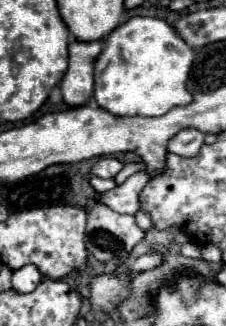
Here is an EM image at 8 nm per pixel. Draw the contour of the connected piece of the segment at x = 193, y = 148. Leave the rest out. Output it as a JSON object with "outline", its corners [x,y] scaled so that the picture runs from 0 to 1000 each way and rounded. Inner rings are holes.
{"outline":[[[805,396],[752,426],[743,463],[796,482],[867,482],[894,445],[903,445],[903,408],[885,408],[876,396]]]}

